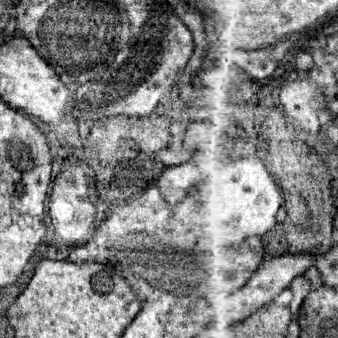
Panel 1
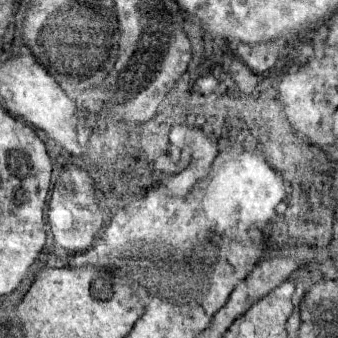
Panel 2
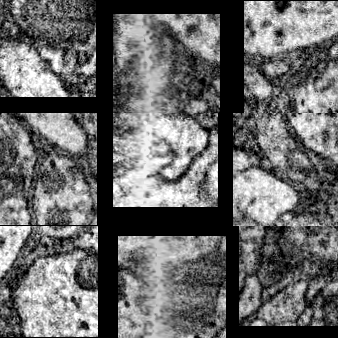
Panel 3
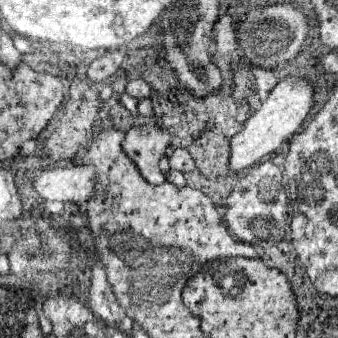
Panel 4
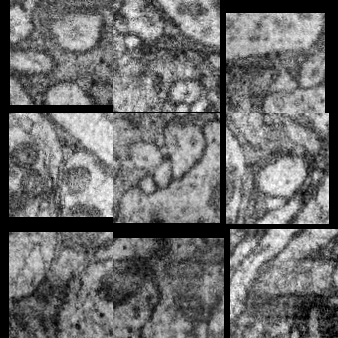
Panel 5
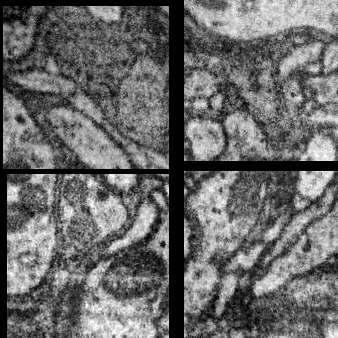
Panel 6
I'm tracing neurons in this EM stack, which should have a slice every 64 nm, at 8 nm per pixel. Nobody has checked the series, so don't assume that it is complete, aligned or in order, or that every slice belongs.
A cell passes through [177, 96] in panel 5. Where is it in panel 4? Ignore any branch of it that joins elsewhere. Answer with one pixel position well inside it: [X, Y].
[137, 88]

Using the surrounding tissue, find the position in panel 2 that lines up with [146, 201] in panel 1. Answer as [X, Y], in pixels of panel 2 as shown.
[145, 209]

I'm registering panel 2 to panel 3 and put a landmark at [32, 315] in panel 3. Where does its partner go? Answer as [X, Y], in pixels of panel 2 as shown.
[46, 326]

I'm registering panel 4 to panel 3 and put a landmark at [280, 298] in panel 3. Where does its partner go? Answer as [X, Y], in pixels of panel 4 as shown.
[69, 301]

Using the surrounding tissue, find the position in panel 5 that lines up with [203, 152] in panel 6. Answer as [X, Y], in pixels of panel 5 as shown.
[183, 158]

